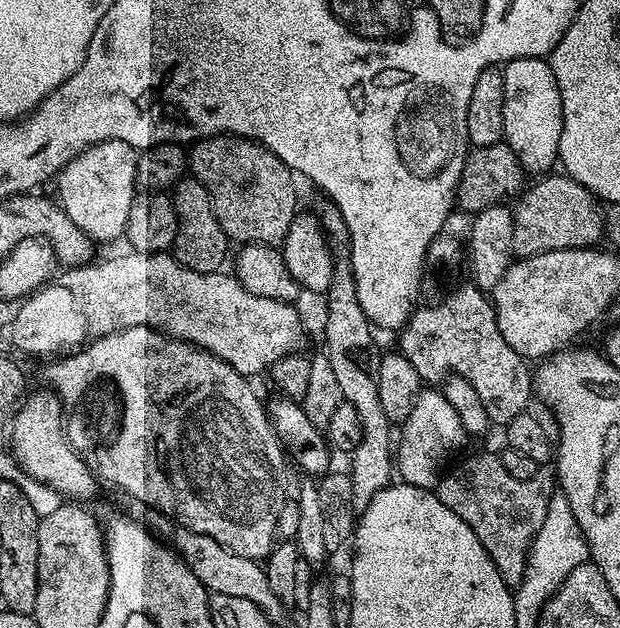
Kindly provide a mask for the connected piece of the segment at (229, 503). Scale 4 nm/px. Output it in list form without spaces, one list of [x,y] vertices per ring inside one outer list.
[[[129,327],[123,331],[117,331],[111,335],[105,335],[95,339],[93,343],[75,350],[72,355],[63,355],[47,362],[42,371],[42,375],[51,383],[53,394],[62,401],[63,404],[73,405],[84,397],[87,389],[92,389],[94,379],[114,379],[118,387],[122,387],[122,395],[126,395],[126,427],[122,427],[122,436],[119,437],[117,445],[107,453],[100,461],[97,470],[101,478],[107,479],[110,483],[115,483],[122,491],[127,491],[134,499],[139,499],[142,503],[147,503],[147,508],[162,512],[175,524],[188,528],[196,533],[204,533],[204,537],[212,537],[212,541],[220,541],[232,553],[240,553],[240,557],[248,557],[255,561],[265,561],[270,552],[276,546],[276,521],[280,517],[280,509],[284,509],[287,503],[286,490],[284,489],[284,469],[288,466],[287,456],[284,448],[278,442],[277,435],[274,434],[273,427],[270,426],[267,408],[264,403],[258,400],[256,392],[250,388],[251,380],[232,369],[220,357],[208,353],[202,347],[194,347],[190,343],[184,343],[181,339],[172,339],[168,335],[163,335],[161,331],[153,331],[151,327]]]

